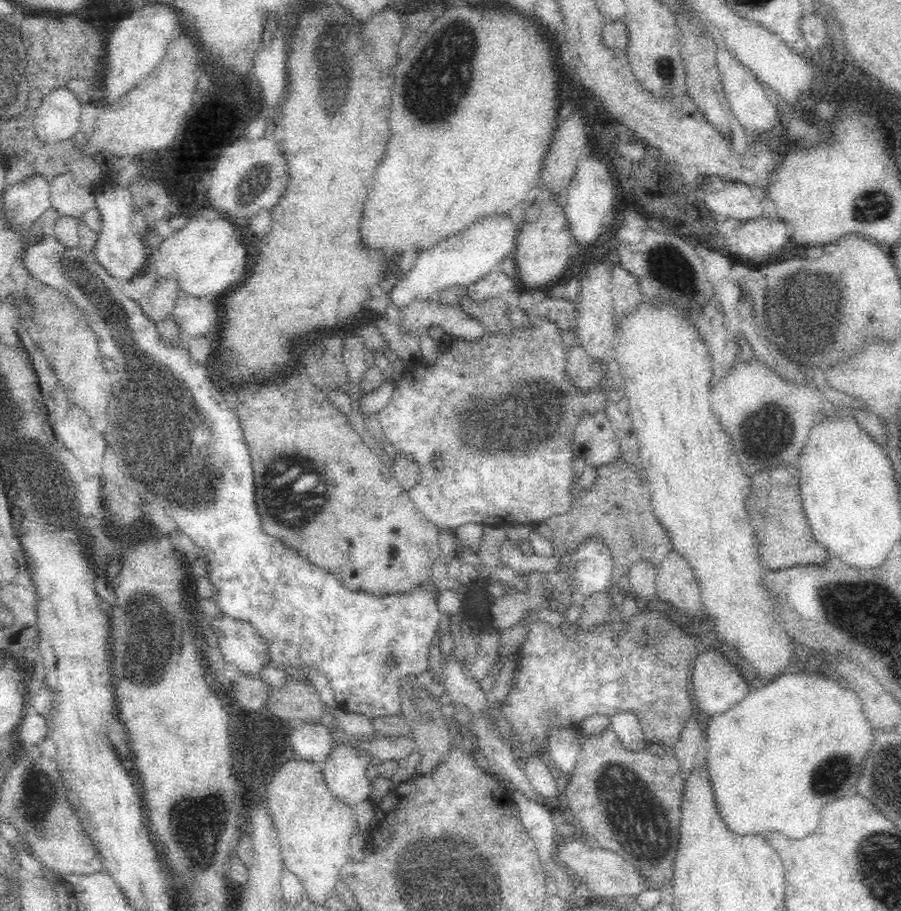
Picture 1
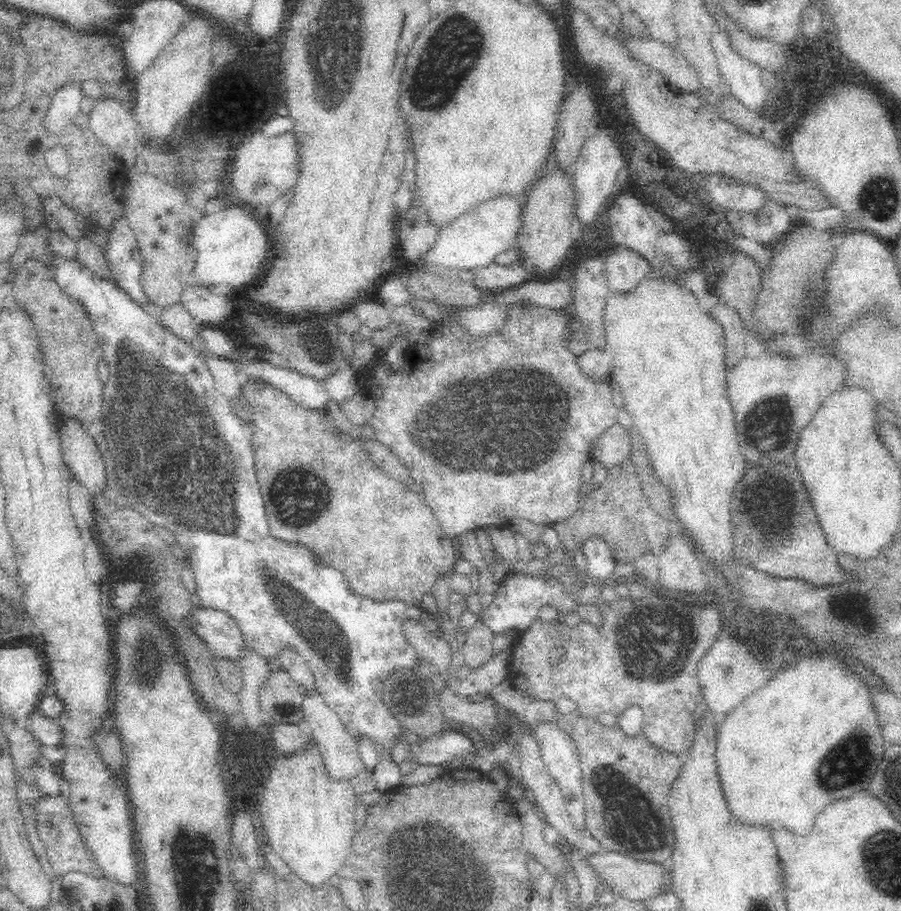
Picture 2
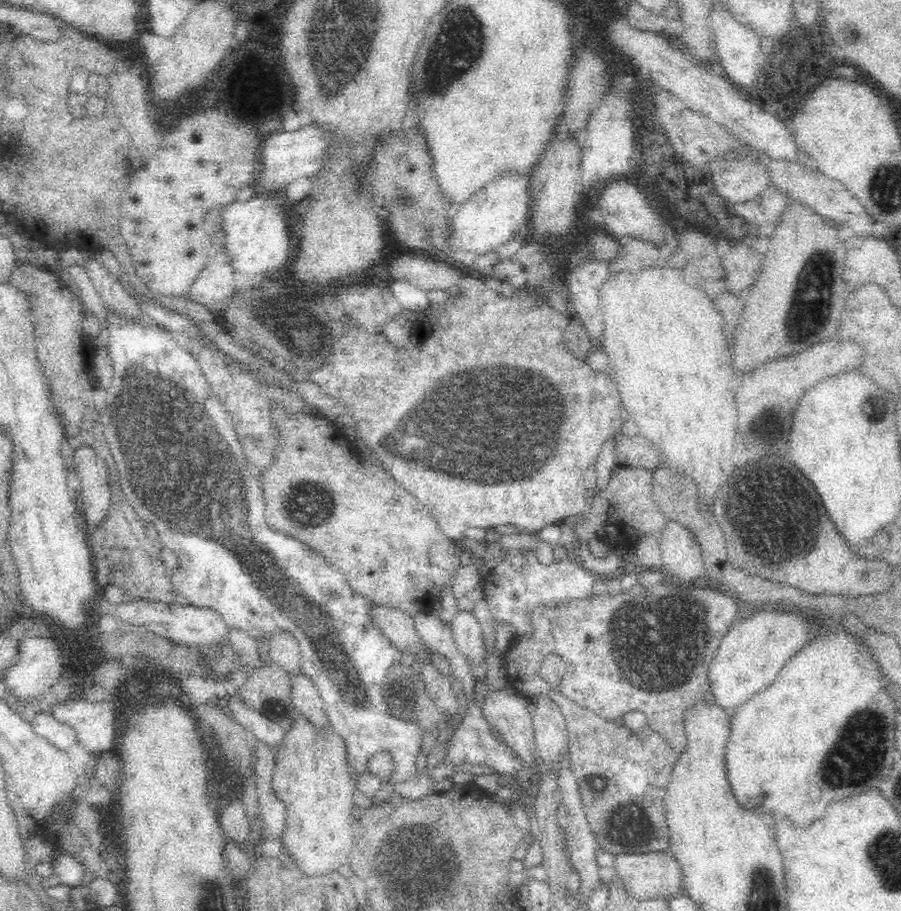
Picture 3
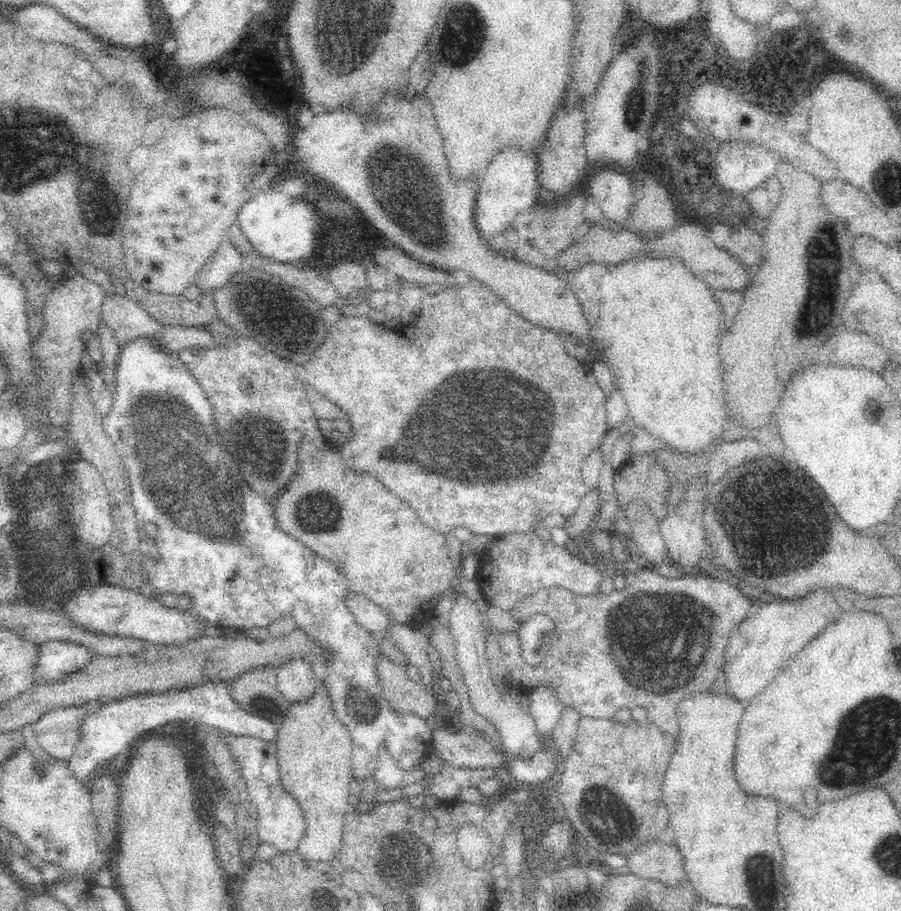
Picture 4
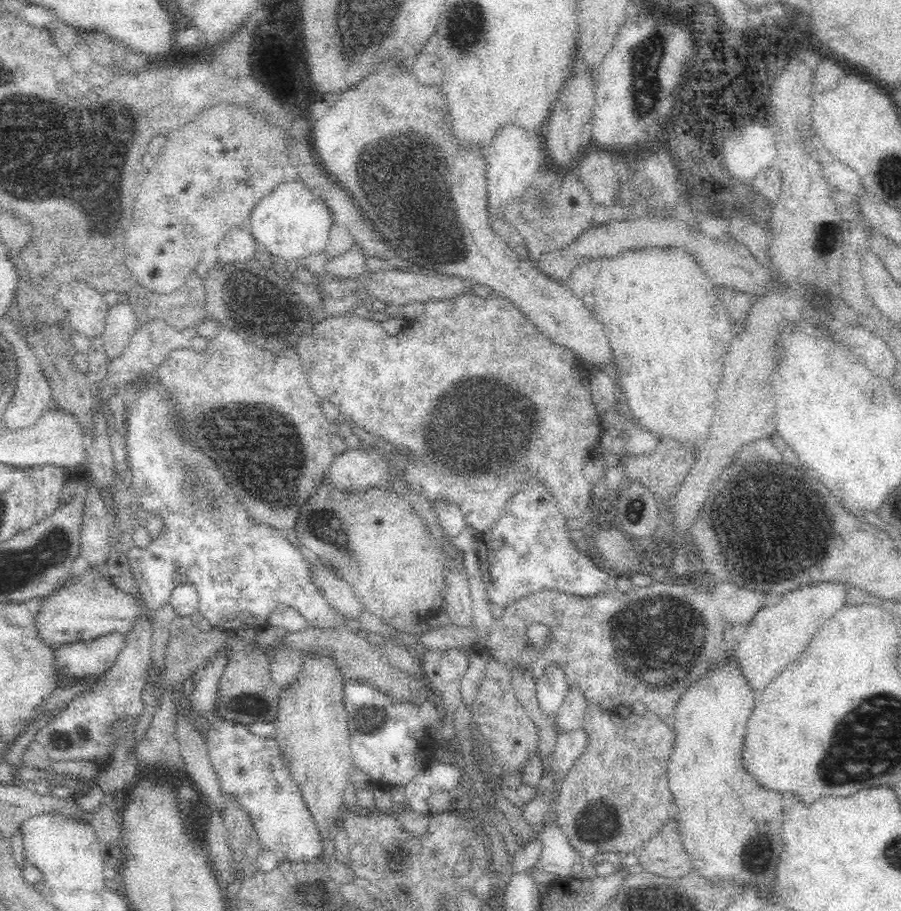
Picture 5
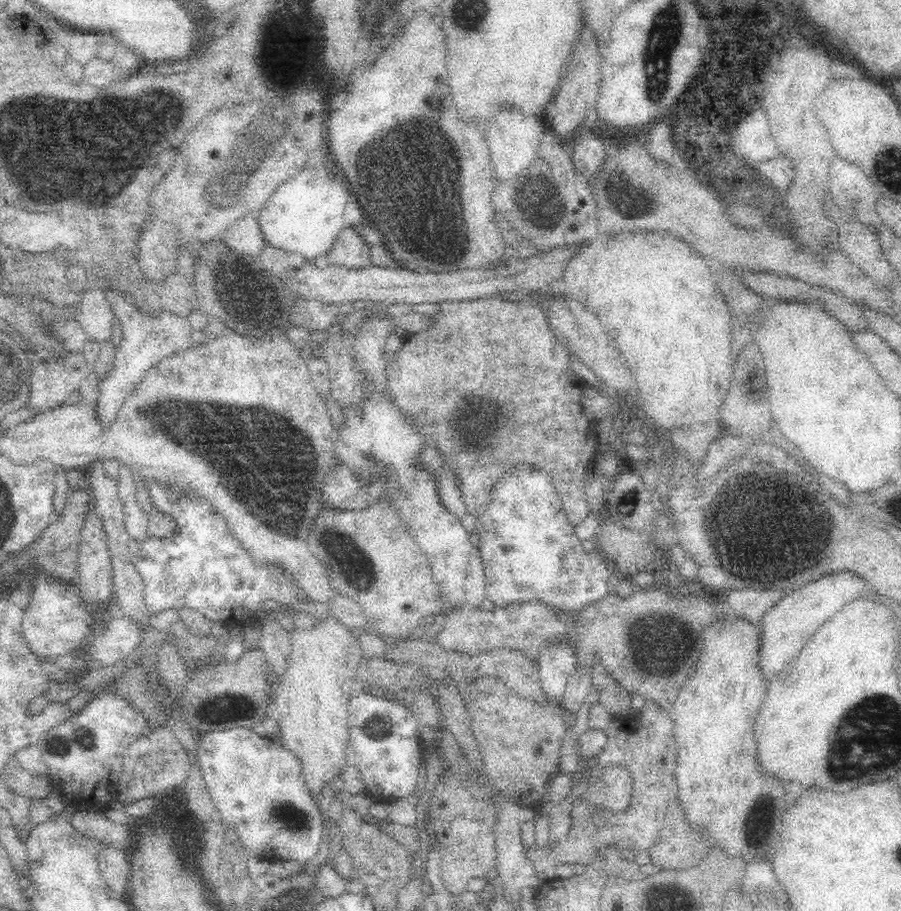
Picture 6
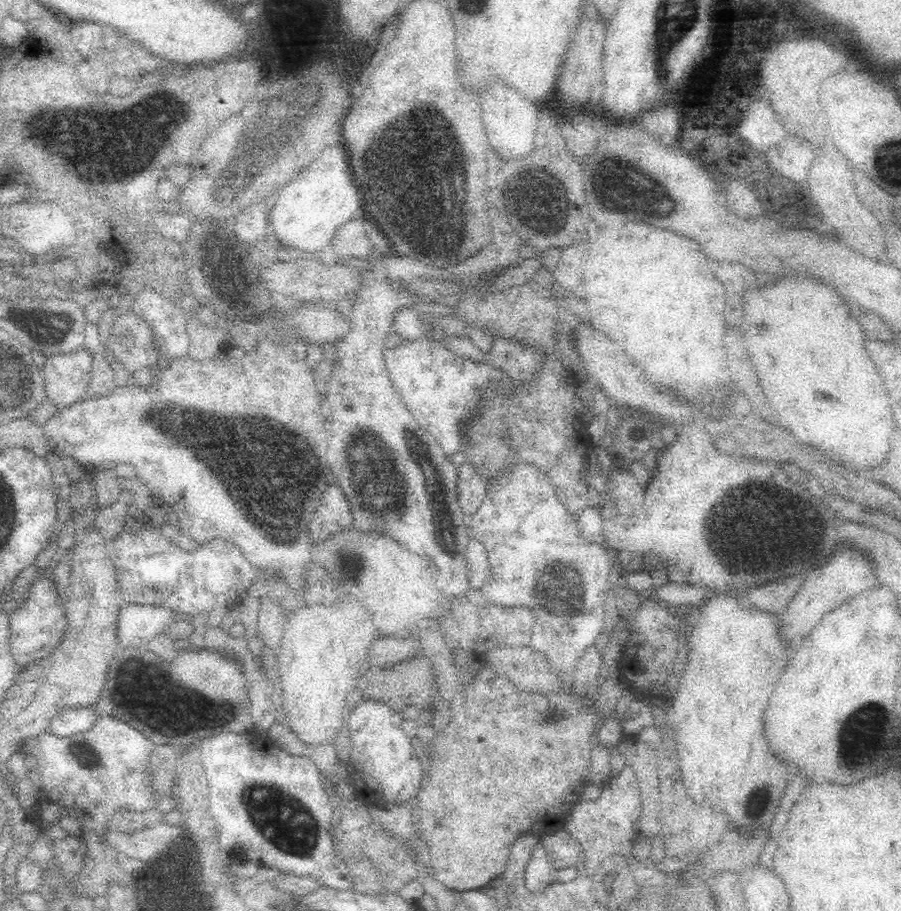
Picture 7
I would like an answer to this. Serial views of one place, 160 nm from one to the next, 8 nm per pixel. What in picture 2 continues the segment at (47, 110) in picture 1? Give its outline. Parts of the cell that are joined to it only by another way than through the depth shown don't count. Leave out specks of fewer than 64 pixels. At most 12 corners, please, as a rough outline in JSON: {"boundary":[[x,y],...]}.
{"boundary":[[64,82],[47,112],[61,130],[82,110],[83,83]]}

